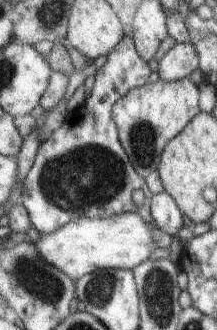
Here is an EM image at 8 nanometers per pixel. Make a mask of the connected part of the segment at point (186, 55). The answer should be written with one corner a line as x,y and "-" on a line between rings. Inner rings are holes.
177,43
159,62
159,75
169,83
189,78
201,68
201,54
191,43

